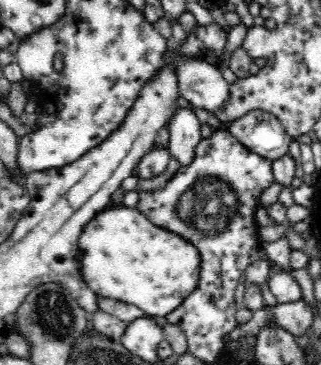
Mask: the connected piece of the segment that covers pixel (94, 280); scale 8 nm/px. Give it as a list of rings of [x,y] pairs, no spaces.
[[[117,206],[103,209],[83,229],[78,240],[79,273],[89,288],[100,297],[131,302],[146,312],[146,316],[166,317],[173,312],[199,284],[201,256],[195,246],[179,234],[155,225],[137,209]]]

